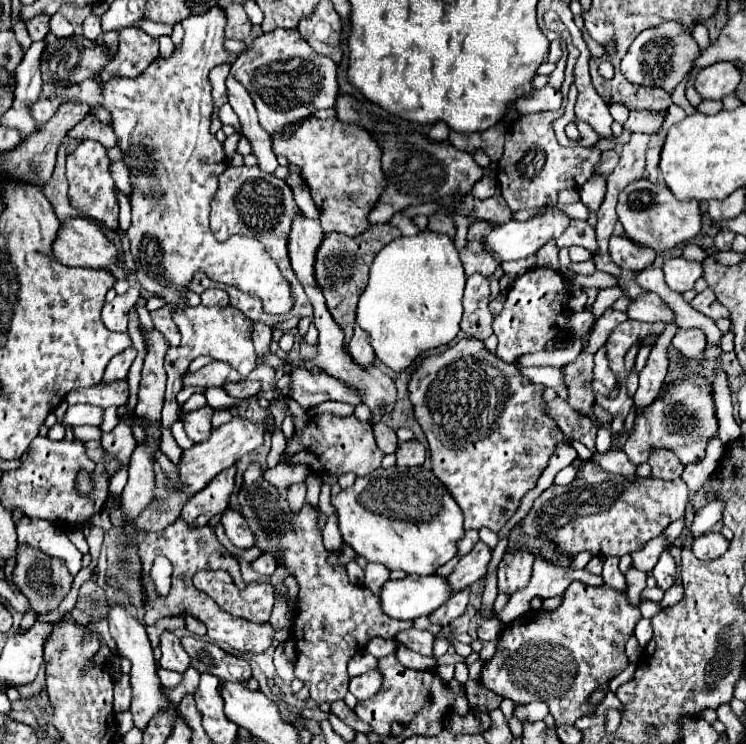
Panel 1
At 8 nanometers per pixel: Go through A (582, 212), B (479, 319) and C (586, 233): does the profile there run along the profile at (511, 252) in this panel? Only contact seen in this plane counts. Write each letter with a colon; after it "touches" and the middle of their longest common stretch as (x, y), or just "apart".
A: touches (563, 211)
B: apart
C: touches (564, 230)

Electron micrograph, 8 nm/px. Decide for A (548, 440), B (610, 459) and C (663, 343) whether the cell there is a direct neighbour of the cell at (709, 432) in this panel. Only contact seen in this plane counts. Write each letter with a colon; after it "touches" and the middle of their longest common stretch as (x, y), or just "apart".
A: apart
B: touches (628, 458)
C: touches (653, 399)

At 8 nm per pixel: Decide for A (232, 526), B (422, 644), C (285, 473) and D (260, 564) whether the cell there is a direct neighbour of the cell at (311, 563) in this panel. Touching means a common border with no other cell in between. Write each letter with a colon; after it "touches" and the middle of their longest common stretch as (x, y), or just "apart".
A: touches (248, 527)
B: touches (403, 630)
C: touches (273, 484)
D: touches (271, 553)

